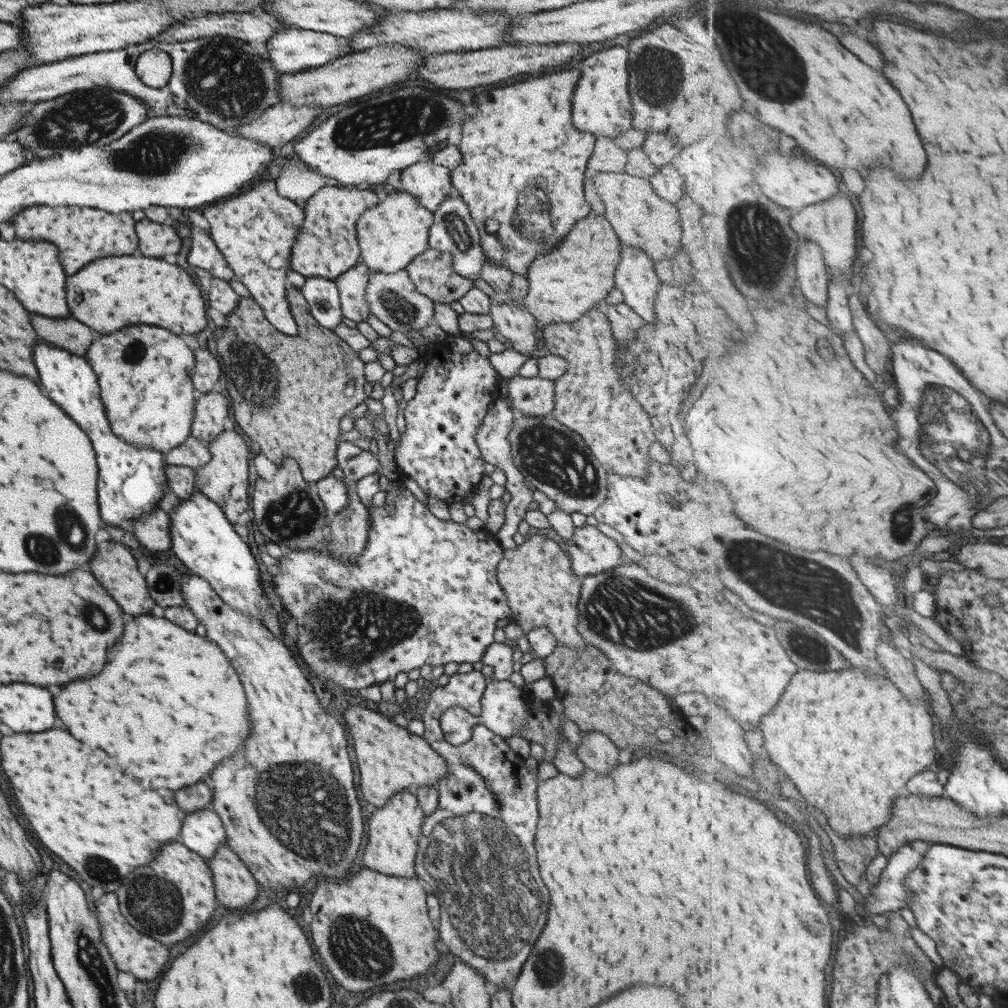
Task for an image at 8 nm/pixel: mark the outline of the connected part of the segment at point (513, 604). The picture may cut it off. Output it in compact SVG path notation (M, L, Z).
M533 535L524 540L520 539L516 548L506 549L503 554L502 561L497 567L497 578L511 608L510 621L520 625L524 633L536 628L548 628L558 643L572 646L577 651L585 650L590 644L586 644L577 632L578 622L580 622L577 604L581 599L582 578L578 578L571 570L571 561L567 552L564 552L552 539L544 535Z

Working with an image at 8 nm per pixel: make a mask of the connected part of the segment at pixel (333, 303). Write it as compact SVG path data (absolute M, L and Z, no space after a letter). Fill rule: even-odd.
M305 277L300 288L303 297L308 301L311 315L322 326L334 330L342 323L343 312L339 299L337 284L332 279L322 277Z

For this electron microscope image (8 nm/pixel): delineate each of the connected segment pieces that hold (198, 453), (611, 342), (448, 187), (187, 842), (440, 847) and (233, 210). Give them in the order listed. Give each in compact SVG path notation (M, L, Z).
M190 435L179 447L164 454L168 465L187 466L197 469L204 466L212 458L208 445Z
M592 307L584 316L571 323L552 323L545 325L539 334L552 355L560 356L568 363L566 372L554 381L554 410L550 416L570 430L577 432L588 445L598 462L608 471L622 476L646 475L647 464L652 458L648 453L650 445L657 440L649 414L634 400L632 393L623 386L621 374L615 370L616 349L619 344L611 332L611 324L604 309Z
M416 161L399 172L402 188L413 194L422 206L434 213L440 203L455 192L451 170L432 161Z
M198 809L185 814L180 828L180 842L208 860L218 847L227 845L227 834L221 818L210 809Z
M480 671L455 673L445 686L435 685L420 716L424 724L423 737L446 761L447 772L436 784L439 792L438 808L424 817L415 858L417 878L439 897L441 919L438 928L443 948L452 952L476 969L494 988L505 987L520 974L522 964L532 952L550 906L548 888L542 884L536 864L534 839L539 819L537 777L526 767L526 761L512 751L506 739L488 730L483 724L472 726L468 742L453 745L446 742L440 717L453 706L464 708L472 716L480 716L480 698L485 692L485 681Z
M260 179L248 185L244 192L228 197L222 202L204 206L201 208L201 214L210 222L209 234L216 242L218 250L224 255L228 266L234 271L235 278L248 288L252 301L260 304L268 322L285 335L294 336L298 329L287 299L286 272L288 272L288 267L292 269L290 266L291 250L304 224L304 210L299 208L293 200L280 196L275 187L275 181Z

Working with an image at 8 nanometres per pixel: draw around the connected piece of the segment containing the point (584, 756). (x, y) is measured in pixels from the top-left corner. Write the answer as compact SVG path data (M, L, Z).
M601 732L582 733L582 739L577 746L577 757L586 768L594 772L612 772L618 762L619 748Z

